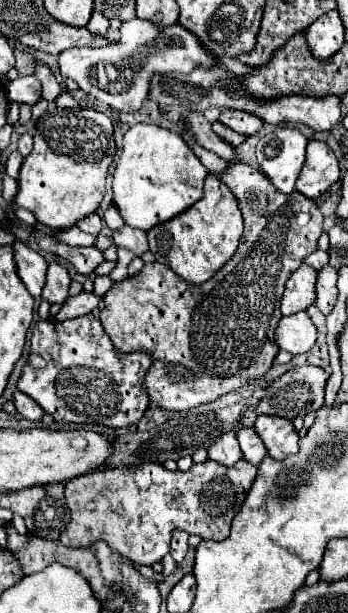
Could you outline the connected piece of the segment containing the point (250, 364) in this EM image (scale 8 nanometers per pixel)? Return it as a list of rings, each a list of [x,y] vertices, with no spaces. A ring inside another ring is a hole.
[[[228,164],[218,178],[230,186],[230,192],[236,196],[244,216],[244,234],[230,262],[224,264],[208,282],[198,286],[184,282],[168,266],[152,262],[146,264],[140,274],[114,282],[114,286],[104,294],[100,320],[106,334],[118,350],[140,350],[150,354],[152,366],[146,374],[146,390],[150,402],[166,410],[182,412],[198,404],[214,402],[222,394],[238,390],[248,380],[260,378],[270,370],[278,354],[274,330],[282,318],[280,298],[284,284],[302,260],[318,248],[318,238],[322,234],[322,212],[316,202],[304,198],[296,190],[292,194],[280,194],[280,190],[276,190],[260,170],[248,164]]]

